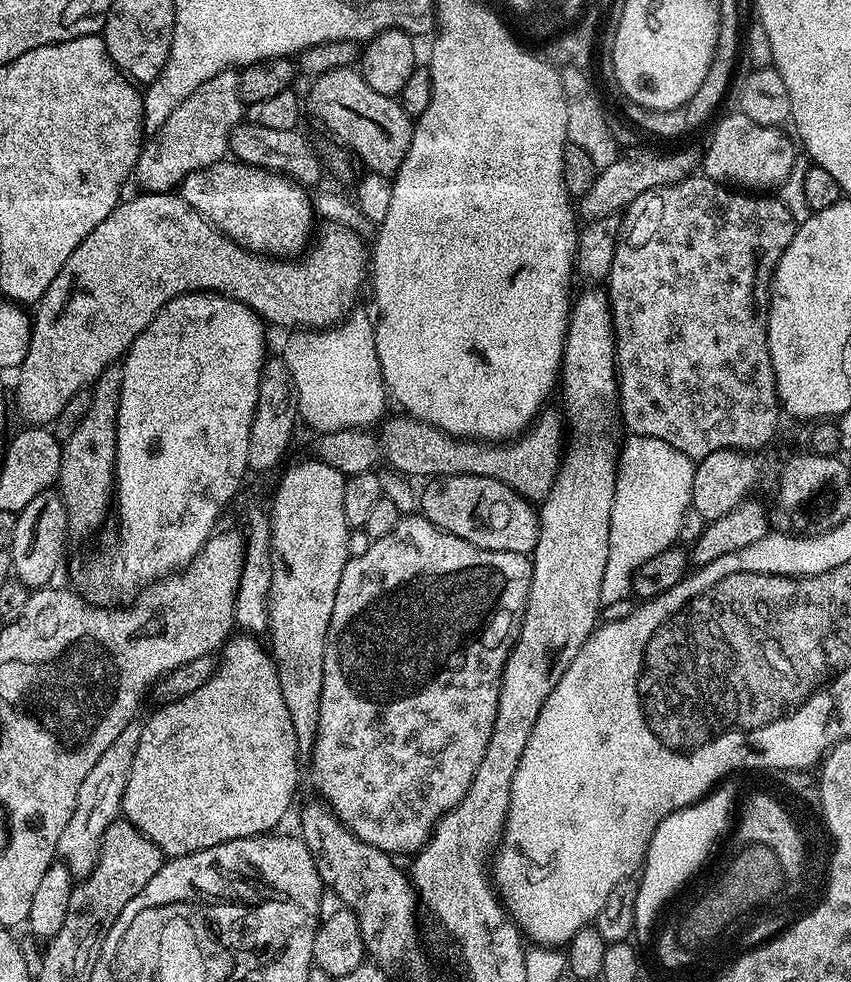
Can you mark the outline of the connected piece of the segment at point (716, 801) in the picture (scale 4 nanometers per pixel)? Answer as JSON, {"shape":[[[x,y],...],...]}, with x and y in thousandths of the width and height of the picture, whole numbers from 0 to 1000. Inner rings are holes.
{"shape":[[[860,792],[847,794],[831,811],[788,827],[769,845],[749,897],[744,941],[746,958],[754,959],[763,953],[776,924],[831,878],[841,854],[854,845],[855,838],[858,843],[871,814],[870,802],[863,795]]]}

